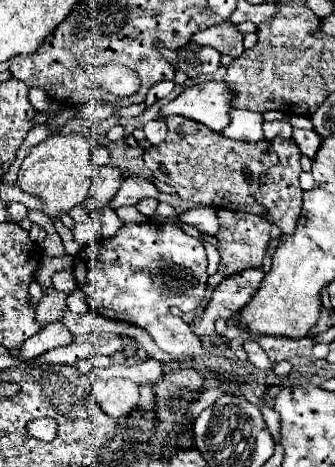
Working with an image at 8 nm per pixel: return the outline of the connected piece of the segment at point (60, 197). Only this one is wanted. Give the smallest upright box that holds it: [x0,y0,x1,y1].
[17,133,99,217]

